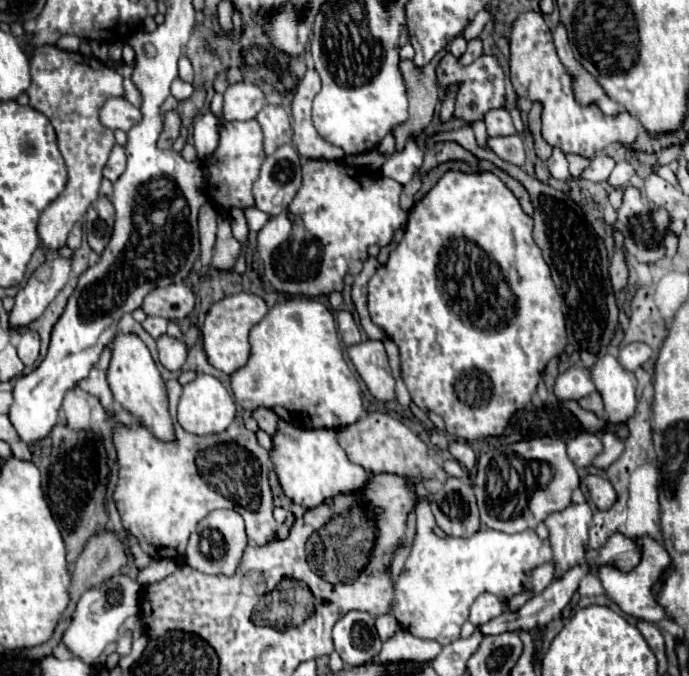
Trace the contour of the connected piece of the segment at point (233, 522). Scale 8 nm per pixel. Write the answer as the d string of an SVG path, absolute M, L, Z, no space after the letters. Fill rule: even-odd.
M212 510L200 524L196 534L190 536L184 562L204 574L226 574L232 576L238 568L242 552L246 548L244 520L234 510Z

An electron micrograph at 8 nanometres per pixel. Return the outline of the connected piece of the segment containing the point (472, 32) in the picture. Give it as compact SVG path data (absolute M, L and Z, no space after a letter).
M483 9L474 16L474 20L464 28L464 38L466 40L472 40L472 38L476 38L482 30L484 30L485 25L492 21L492 15L489 10Z

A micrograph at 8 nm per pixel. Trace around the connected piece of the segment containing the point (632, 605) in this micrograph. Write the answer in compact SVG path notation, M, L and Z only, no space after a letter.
M646 534L634 538L634 542L640 542L640 552L642 552L640 564L636 568L632 568L630 572L622 572L614 566L604 564L598 568L598 578L600 578L606 594L620 606L622 612L636 616L640 620L646 620L646 622L658 622L658 620L666 618L666 614L664 614L664 608L656 602L652 588L658 584L660 574L664 574L666 568L670 566L670 558L668 558L668 552L664 550L664 546Z

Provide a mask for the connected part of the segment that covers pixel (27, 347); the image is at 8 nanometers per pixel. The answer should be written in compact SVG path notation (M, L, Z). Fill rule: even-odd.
M32 330L22 332L16 348L18 348L18 358L24 362L24 366L32 366L38 358L38 352L40 352L38 332L32 332Z

